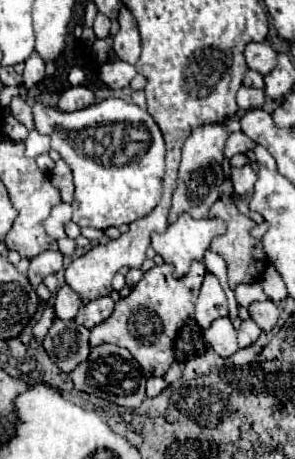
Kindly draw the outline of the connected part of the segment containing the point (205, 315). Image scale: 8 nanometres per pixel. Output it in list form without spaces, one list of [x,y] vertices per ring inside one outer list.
[[[206,274],[196,302],[196,322],[200,324],[200,328],[208,328],[216,318],[222,316],[228,316],[228,302],[224,290],[216,276]]]

